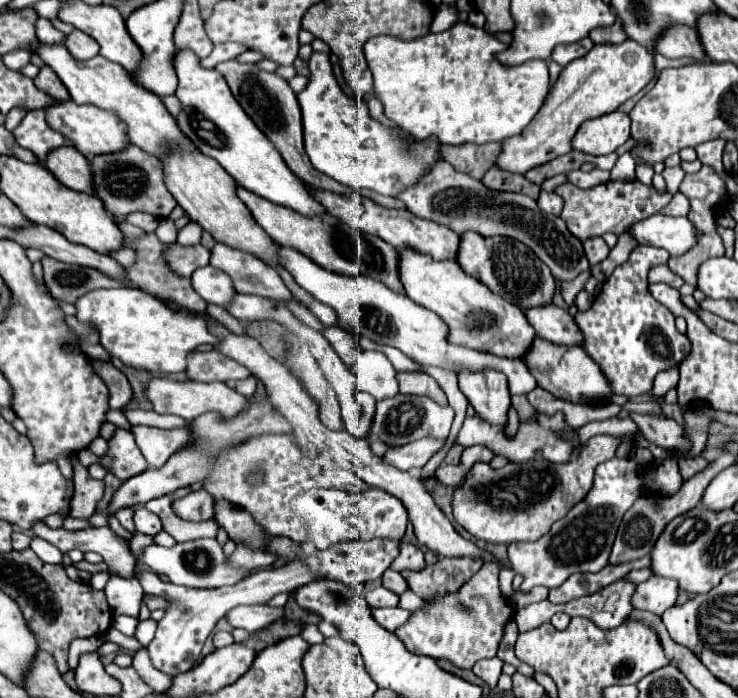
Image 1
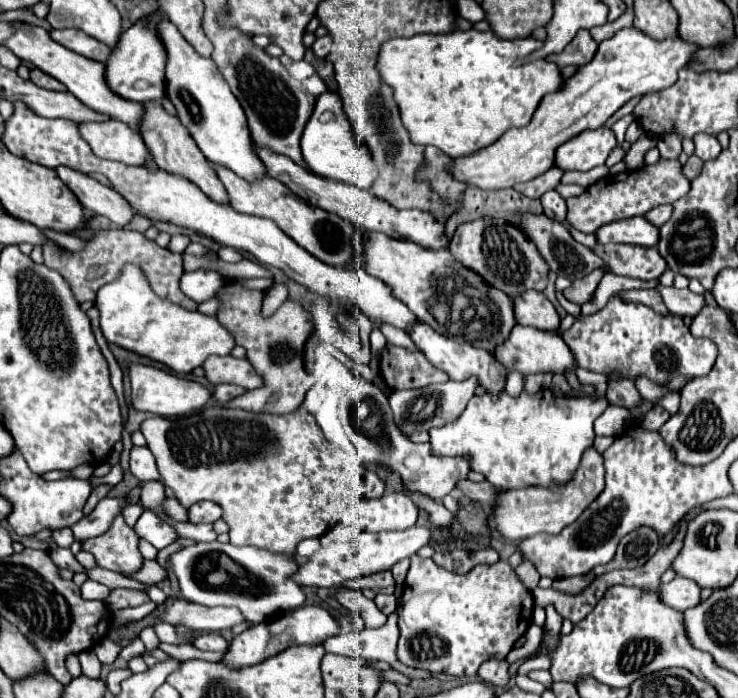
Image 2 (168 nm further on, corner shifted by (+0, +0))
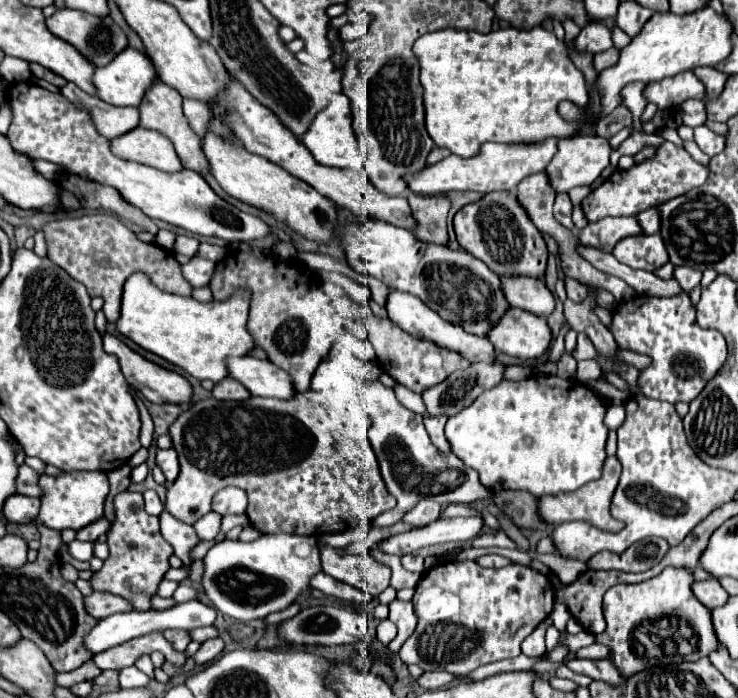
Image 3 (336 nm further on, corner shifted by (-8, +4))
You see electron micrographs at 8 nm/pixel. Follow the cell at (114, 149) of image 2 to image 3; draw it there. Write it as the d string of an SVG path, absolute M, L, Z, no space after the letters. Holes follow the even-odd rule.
M136 126L122 136L110 138L108 142L110 142L112 154L118 158L154 166L164 172L176 172L182 168L174 152L174 146L160 132Z

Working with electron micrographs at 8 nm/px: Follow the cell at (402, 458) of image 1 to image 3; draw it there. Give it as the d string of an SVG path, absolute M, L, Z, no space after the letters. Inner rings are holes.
M530 376L520 382L500 382L498 386L486 390L474 404L448 418L446 438L450 442L452 454L458 456L466 466L474 468L480 482L490 488L510 488L528 490L534 496L574 492L580 486L598 480L602 474L602 460L606 458L604 446L608 428L604 426L606 404L592 392L592 388L558 376Z

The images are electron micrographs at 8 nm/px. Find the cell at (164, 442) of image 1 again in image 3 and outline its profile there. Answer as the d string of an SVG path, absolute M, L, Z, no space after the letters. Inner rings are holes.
M320 392L298 394L290 400L258 398L250 396L246 402L222 402L206 398L194 402L190 410L182 412L168 428L172 446L178 452L180 474L168 488L166 510L186 524L194 524L200 516L210 512L212 496L226 488L236 486L248 494L248 518L260 534L296 534L296 536L320 536L330 532L346 532L356 526L366 526L380 512L394 508L394 496L382 484L374 450L366 434L368 424L358 432L346 432L340 436L338 428L332 428L332 406L322 404L318 414L316 402L326 402Z

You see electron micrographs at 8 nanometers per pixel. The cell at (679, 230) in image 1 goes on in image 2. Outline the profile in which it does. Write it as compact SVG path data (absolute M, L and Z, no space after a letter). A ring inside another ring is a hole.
M626 218L618 222L604 224L596 234L598 244L622 242L622 244L638 244L638 246L656 246L658 244L658 228L646 222L646 218Z

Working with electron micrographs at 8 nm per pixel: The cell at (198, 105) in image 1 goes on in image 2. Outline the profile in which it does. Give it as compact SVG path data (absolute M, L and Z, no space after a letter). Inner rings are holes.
M158 20L154 24L154 32L162 40L166 48L166 98L176 106L180 122L188 128L196 146L202 154L216 164L222 164L236 172L246 180L254 180L266 174L264 164L254 152L254 144L250 138L250 130L246 124L246 116L236 96L230 92L224 76L218 72L212 58L200 56L170 24L170 20Z

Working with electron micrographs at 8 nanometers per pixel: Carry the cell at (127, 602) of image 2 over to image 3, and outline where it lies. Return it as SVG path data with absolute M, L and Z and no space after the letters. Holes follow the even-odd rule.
M94 592L84 598L84 604L86 604L86 610L98 620L102 620L114 612L134 610L134 606L126 598L122 598L118 594L110 594L110 592Z

